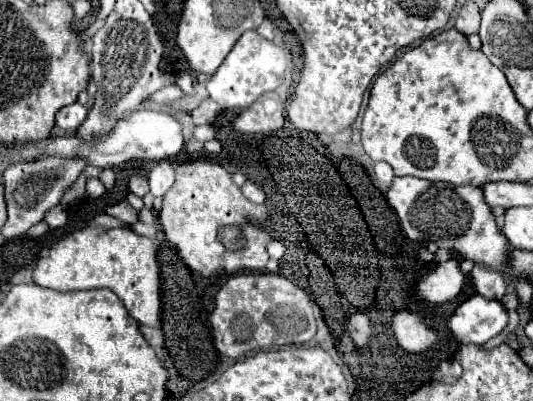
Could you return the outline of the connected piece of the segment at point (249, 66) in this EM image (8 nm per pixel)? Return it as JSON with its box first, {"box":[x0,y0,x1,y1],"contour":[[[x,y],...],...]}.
{"box":[207,31,285,109],"contour":[[[245,31],[231,53],[225,57],[217,73],[207,81],[209,97],[223,109],[245,109],[257,97],[267,91],[275,91],[283,83],[285,67],[285,51],[279,45],[275,45],[273,41],[265,41],[261,35],[257,35],[257,31]]]}

